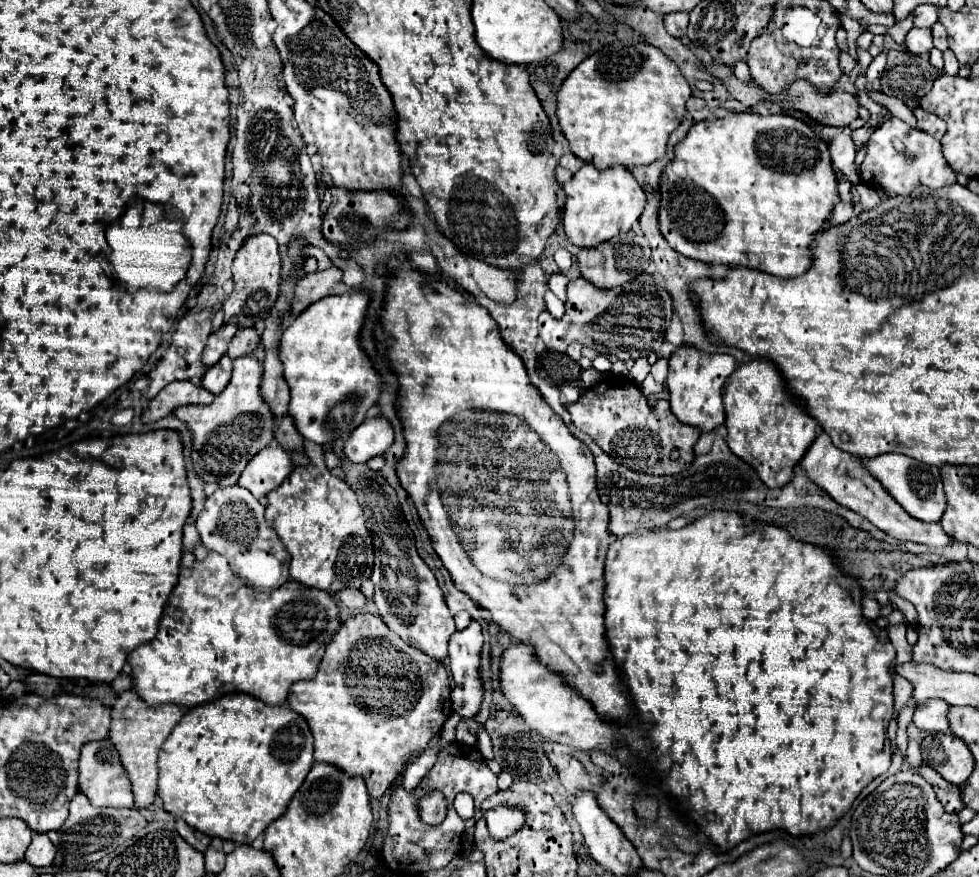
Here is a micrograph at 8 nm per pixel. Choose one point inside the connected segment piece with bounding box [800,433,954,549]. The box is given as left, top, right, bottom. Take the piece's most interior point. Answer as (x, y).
(841, 475)

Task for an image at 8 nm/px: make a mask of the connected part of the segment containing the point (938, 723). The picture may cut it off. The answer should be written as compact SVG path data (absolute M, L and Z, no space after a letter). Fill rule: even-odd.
M928 699L924 705L916 707L914 711L914 725L918 729L926 729L926 731L946 731L950 729L950 725L946 723L946 715L948 715L950 705L942 699Z

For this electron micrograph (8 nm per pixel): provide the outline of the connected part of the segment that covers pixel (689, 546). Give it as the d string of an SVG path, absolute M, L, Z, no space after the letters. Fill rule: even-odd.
M712 511L682 529L656 529L646 531L638 529L622 539L612 539L610 549L606 553L606 589L604 589L604 603L606 603L606 633L608 643L614 653L616 665L622 665L624 681L634 697L636 709L640 711L644 729L624 731L624 727L612 729L612 723L602 721L598 713L572 691L556 673L548 671L544 665L538 663L534 651L528 645L510 645L500 657L500 691L508 699L510 707L524 719L524 723L540 733L546 741L572 745L576 749L602 749L612 753L612 745L620 743L618 757L630 759L634 753L636 757L644 759L650 767L658 771L658 781L662 789L666 787L672 795L676 795L684 809L688 809L690 817L702 827L702 831L712 839L716 847L728 851L730 847L738 845L740 841L748 839L754 833L772 831L772 829L786 829L790 835L812 835L820 829L828 829L840 819L860 791L878 775L886 773L890 767L892 751L884 749L886 731L884 723L892 715L892 675L890 663L894 661L894 647L888 639L888 633L862 613L862 589L854 579L846 579L846 575L838 575L838 567L834 567L834 559L822 551L822 547L814 547L812 543L794 541L788 531L766 525L766 523L748 523L736 511ZM712 811L716 815L714 823L704 823L704 815Z

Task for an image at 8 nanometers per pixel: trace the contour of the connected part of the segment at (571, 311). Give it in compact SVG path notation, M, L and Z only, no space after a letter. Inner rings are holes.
M574 279L568 283L568 299L566 299L566 317L572 323L586 325L594 323L598 315L608 311L618 295L618 287L610 291L602 291L594 287L588 279Z

